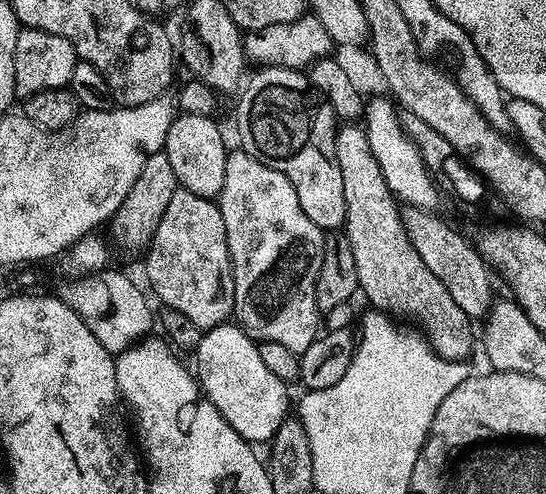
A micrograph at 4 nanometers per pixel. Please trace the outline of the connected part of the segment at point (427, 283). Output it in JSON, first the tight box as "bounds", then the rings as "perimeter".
{"bounds":[335,123,477,361],"perimeter":[[[343,123],[335,130],[335,154],[337,155],[337,167],[341,167],[341,183],[345,186],[345,219],[347,220],[345,232],[349,243],[353,243],[353,259],[357,262],[357,279],[359,280],[359,289],[364,293],[369,300],[372,301],[374,308],[380,313],[386,313],[399,317],[412,317],[419,324],[418,332],[422,334],[432,351],[438,357],[444,357],[446,361],[462,361],[468,360],[467,356],[471,353],[471,348],[476,348],[477,337],[471,334],[472,318],[465,315],[465,311],[461,311],[461,307],[457,307],[457,303],[453,303],[453,295],[449,295],[449,291],[445,291],[445,283],[441,283],[441,279],[437,279],[437,275],[433,275],[433,271],[429,271],[429,267],[425,267],[424,261],[421,260],[421,255],[417,255],[417,247],[413,247],[413,243],[409,239],[409,235],[403,226],[400,206],[397,204],[396,198],[393,196],[391,188],[385,183],[385,175],[381,175],[381,167],[377,163],[377,159],[371,154],[369,147],[369,139],[367,138],[367,130],[359,123]]]}

